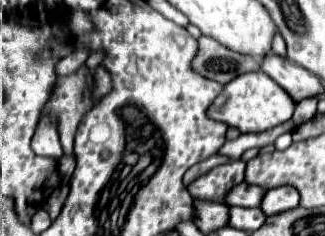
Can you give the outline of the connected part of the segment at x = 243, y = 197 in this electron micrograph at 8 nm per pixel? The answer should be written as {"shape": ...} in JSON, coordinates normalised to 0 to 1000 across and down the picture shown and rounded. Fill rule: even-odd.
{"shape":[[[738,775],[720,801],[708,801],[689,835],[689,860],[702,877],[800,877],[800,835],[812,835],[812,801],[763,775]]]}

